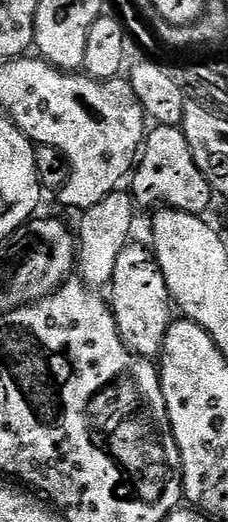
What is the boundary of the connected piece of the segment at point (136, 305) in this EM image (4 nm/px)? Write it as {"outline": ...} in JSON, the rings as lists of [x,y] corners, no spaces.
{"outline":[[[129,242],[114,264],[114,277],[110,284],[110,306],[116,322],[116,331],[124,344],[133,355],[140,355],[141,358],[152,361],[159,356],[166,341],[166,333],[174,321],[174,304],[170,289],[166,285],[166,277],[162,277],[162,269],[151,246],[144,244],[143,247],[136,242]]]}

